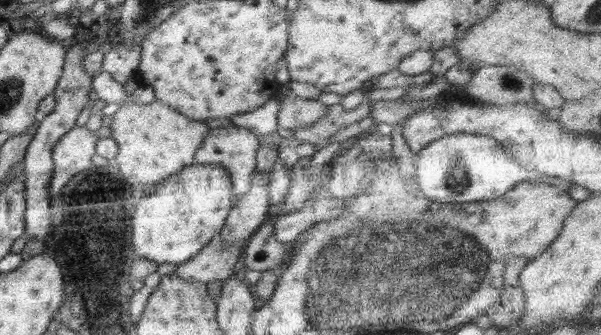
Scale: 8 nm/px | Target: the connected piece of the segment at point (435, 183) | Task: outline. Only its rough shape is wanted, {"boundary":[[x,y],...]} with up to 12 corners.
{"boundary":[[485,134],[416,153],[418,191],[441,203],[490,200],[530,172]]}

